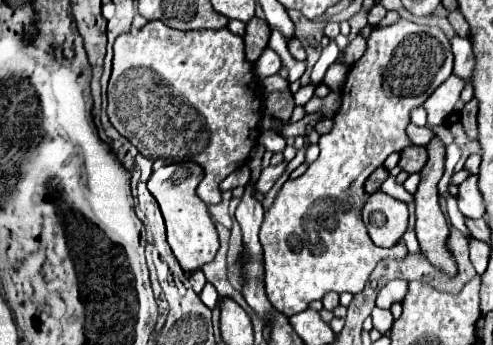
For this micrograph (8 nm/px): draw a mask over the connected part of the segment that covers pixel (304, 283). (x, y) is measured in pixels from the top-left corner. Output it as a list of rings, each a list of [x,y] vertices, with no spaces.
[[[398,19],[370,33],[364,55],[350,67],[342,85],[342,103],[332,117],[334,127],[318,141],[320,157],[298,179],[282,185],[264,215],[260,229],[264,287],[276,311],[292,317],[330,291],[360,293],[380,259],[406,255],[404,243],[382,249],[366,233],[360,217],[368,199],[364,181],[390,153],[412,145],[406,137],[410,111],[452,75],[452,59],[450,41],[438,27]]]

